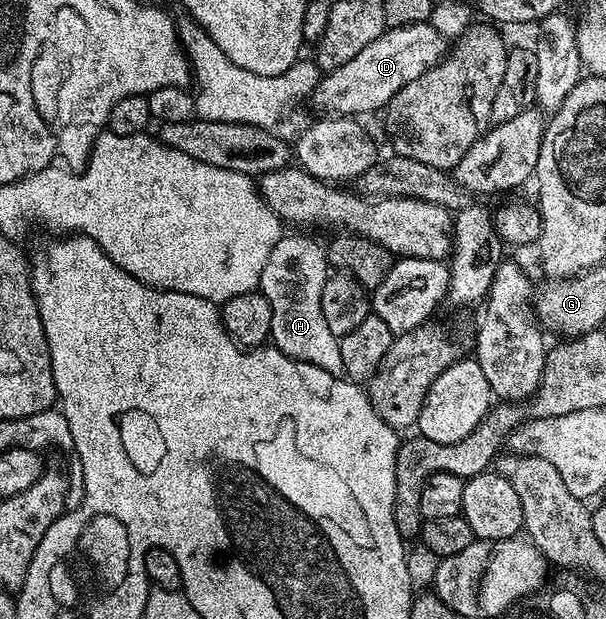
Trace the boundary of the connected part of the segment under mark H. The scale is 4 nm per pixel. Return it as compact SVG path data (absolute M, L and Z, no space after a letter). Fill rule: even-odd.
M284 234L273 245L273 253L269 253L261 273L258 290L269 301L269 309L273 309L270 342L299 363L317 365L325 373L342 376L340 336L329 330L325 313L321 313L321 293L329 277L327 252L307 236L310 234L299 234L303 235Z

